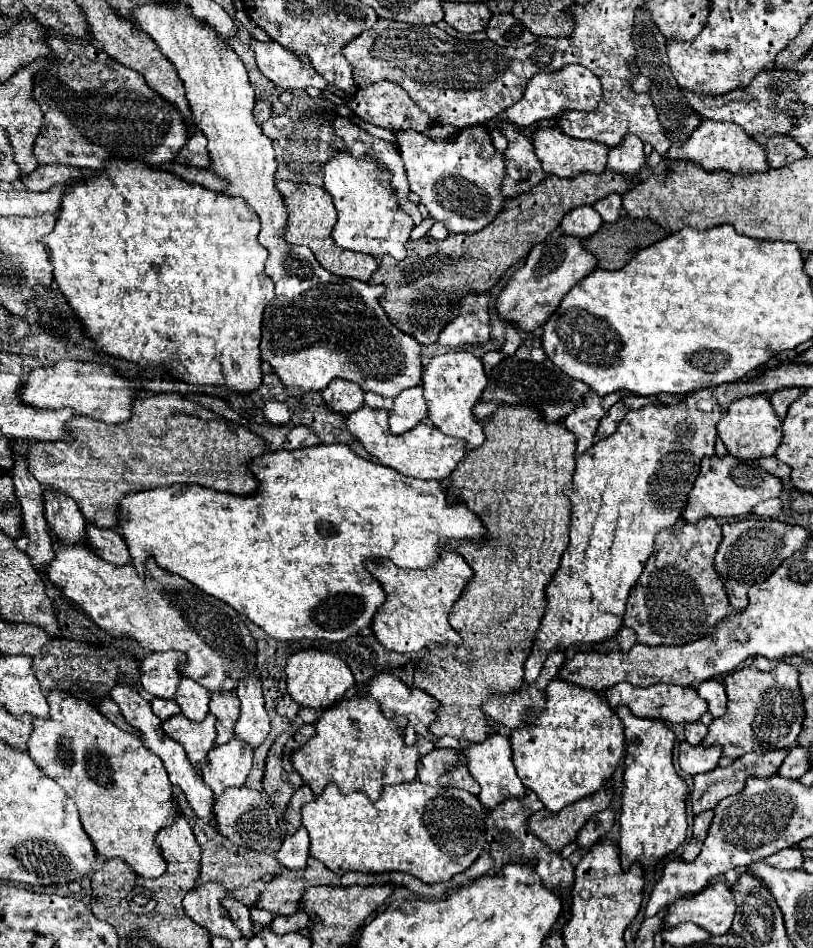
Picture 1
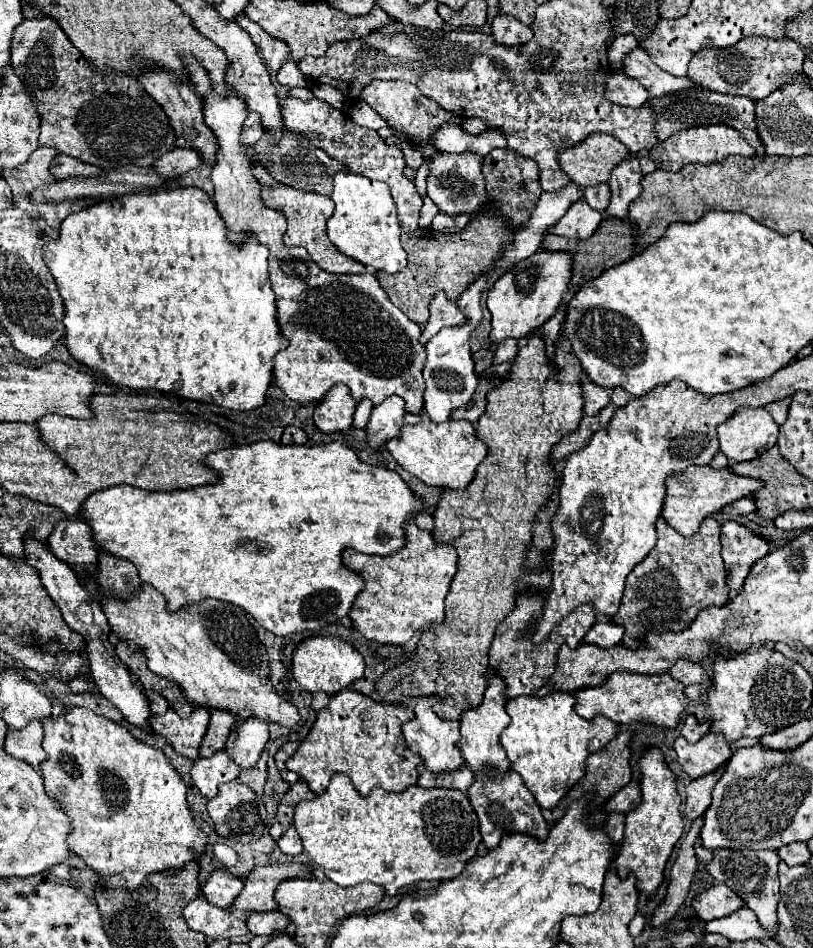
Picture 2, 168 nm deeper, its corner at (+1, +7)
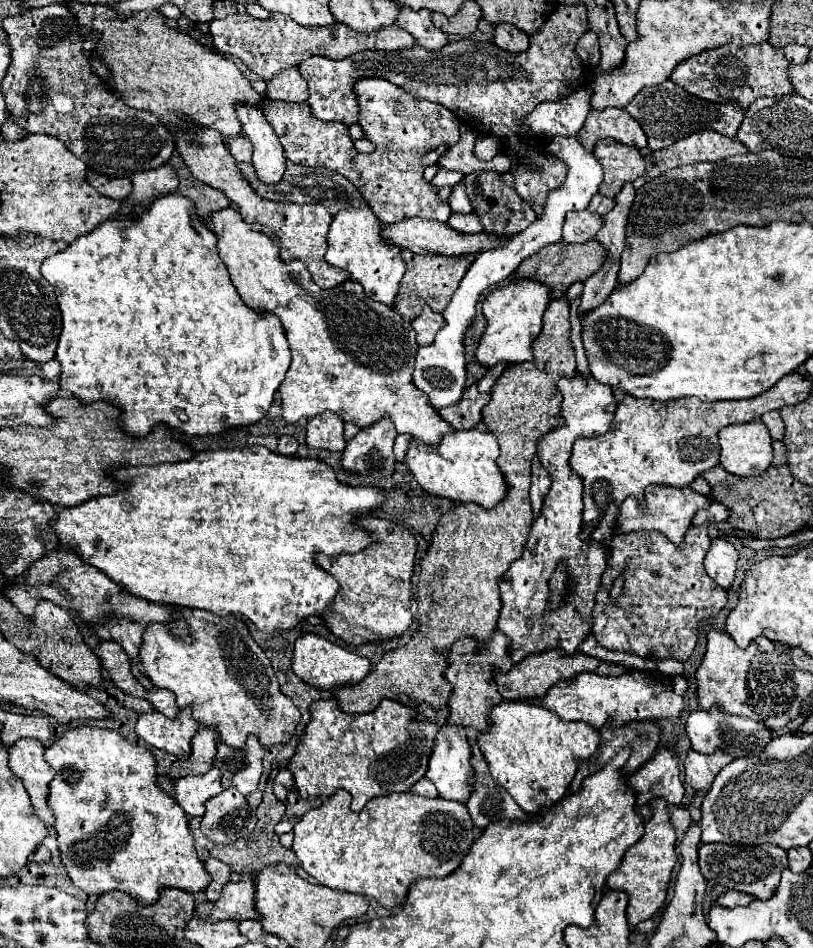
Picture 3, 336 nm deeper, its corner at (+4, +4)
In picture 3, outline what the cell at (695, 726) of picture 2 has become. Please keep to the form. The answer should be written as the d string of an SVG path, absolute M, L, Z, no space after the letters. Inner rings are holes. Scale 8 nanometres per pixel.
M712 707L710 711L692 711L688 721L686 721L686 735L692 743L692 749L698 753L712 753L716 747L720 747L722 751L730 753L732 757L750 757L750 755L758 755L764 745L772 739L770 731L750 719L742 719L742 717L730 717L724 715L718 707Z

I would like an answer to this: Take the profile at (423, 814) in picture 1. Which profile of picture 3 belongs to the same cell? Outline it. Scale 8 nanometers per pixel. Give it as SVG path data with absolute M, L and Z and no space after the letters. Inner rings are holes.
M338 789L318 809L308 811L294 825L294 853L302 869L320 885L336 891L358 893L376 899L382 907L396 907L406 901L408 887L418 879L442 879L454 873L468 855L474 841L474 825L464 803L446 801L442 797L428 799L414 793L390 793L386 797L372 797L360 813L348 807L348 793Z

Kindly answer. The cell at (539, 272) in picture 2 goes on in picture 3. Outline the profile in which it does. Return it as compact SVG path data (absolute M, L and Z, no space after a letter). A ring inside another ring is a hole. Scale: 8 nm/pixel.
M512 277L508 279L506 285L490 291L490 295L482 303L488 327L478 343L476 361L486 367L492 367L500 361L506 363L532 361L532 341L542 331L542 315L548 303L550 303L550 287L534 279Z

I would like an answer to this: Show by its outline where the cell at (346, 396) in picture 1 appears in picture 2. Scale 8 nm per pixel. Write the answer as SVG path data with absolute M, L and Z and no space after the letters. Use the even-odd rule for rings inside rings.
M335 386L325 396L325 402L315 406L313 422L323 434L345 432L353 422L355 406L357 406L357 402L353 402L349 388L347 386Z

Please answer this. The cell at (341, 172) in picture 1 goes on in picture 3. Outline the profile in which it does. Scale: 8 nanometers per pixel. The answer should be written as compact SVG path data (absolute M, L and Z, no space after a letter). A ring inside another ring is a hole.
M346 207L344 211L338 211L332 219L330 231L328 231L328 251L324 259L350 273L350 279L360 281L364 285L364 291L372 295L376 301L392 305L394 295L398 293L398 283L404 275L404 261L400 257L400 249L394 249L394 245L386 245L382 239L382 223L374 215L374 211L364 207Z

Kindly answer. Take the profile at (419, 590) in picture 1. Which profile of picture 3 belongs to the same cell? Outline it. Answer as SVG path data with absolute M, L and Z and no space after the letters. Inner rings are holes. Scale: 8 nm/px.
M368 515L362 517L360 525L372 531L374 543L368 549L354 555L350 553L340 553L336 557L316 555L316 563L340 583L340 591L334 597L334 605L330 605L322 617L336 637L344 639L348 645L354 647L376 639L386 641L396 635L400 637L410 629L414 621L412 613L414 555L418 551L414 535L398 523Z

